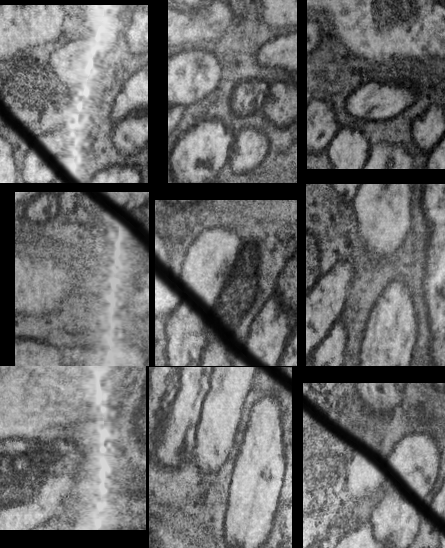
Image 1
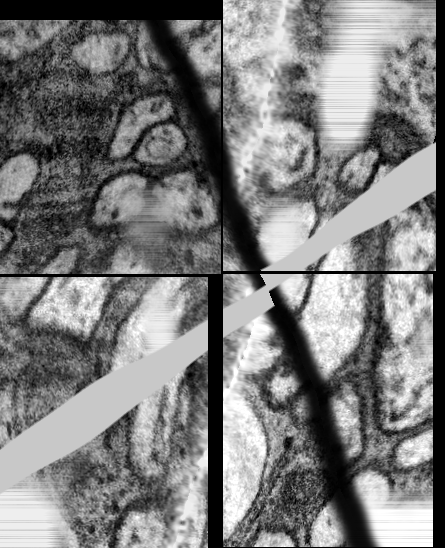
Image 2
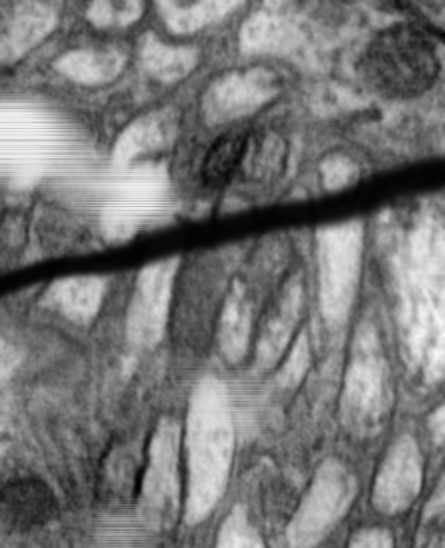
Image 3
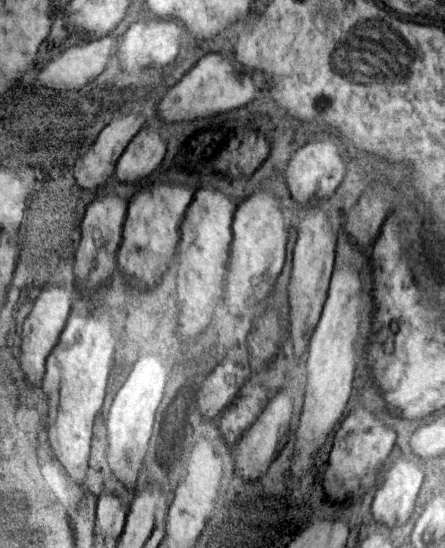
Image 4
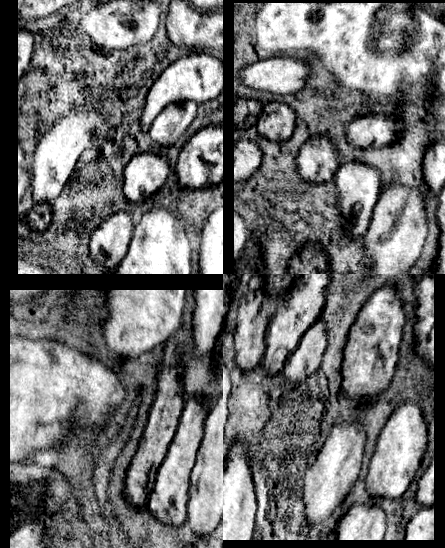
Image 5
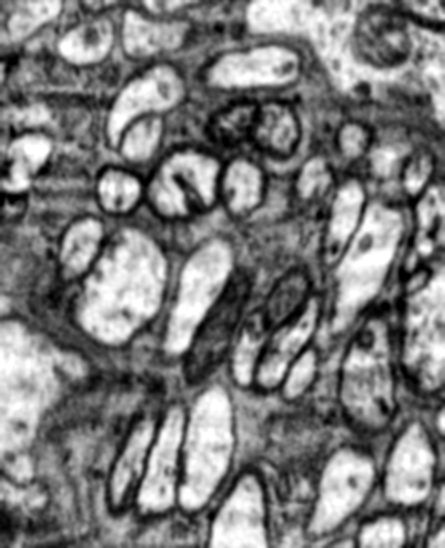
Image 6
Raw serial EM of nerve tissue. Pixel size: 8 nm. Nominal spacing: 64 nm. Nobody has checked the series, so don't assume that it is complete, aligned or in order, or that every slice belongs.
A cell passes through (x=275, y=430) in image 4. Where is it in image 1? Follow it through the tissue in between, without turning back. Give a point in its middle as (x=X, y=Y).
(x=330, y=356)

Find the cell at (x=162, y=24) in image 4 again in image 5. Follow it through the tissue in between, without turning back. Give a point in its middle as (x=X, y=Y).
(x=185, y=25)

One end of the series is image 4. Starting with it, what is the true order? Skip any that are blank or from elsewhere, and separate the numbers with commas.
4, 2, 3, 6, 5, 1

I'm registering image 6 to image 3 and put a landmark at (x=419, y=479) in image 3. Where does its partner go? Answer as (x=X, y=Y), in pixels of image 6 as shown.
(x=429, y=479)

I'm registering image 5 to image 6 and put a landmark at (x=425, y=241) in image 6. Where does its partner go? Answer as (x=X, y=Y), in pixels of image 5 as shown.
(x=444, y=245)

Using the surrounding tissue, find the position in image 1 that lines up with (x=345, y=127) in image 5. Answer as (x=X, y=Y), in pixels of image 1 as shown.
(x=337, y=103)

